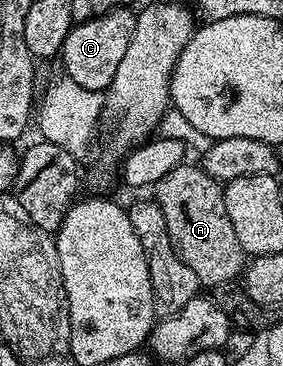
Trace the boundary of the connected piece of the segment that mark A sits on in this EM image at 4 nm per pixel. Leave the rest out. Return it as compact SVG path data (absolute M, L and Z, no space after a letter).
M180 165L167 174L160 176L155 184L155 202L159 205L159 209L163 209L163 217L167 217L167 233L171 237L171 245L175 249L175 253L181 258L187 265L187 269L191 269L191 273L195 273L198 284L205 285L205 283L221 283L217 285L229 285L233 278L240 276L244 272L247 266L247 256L243 245L239 245L239 237L235 237L235 228L231 226L231 217L227 217L227 209L225 208L225 192L222 184L217 183L212 179L207 172L201 170L200 166L193 165L193 167L187 167L188 165Z

